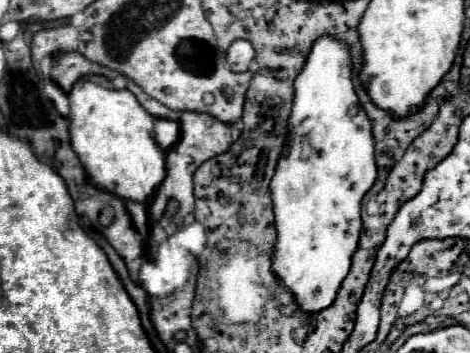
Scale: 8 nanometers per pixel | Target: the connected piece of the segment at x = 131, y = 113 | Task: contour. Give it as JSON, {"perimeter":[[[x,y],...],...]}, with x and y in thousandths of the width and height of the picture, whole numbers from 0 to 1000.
{"perimeter":[[[209,212],[170,224],[145,263],[145,280],[149,280],[145,337],[149,337],[153,422],[166,439],[191,518],[213,541],[243,547],[260,569],[315,581],[315,569],[323,569],[323,547],[332,547],[332,535],[340,530],[340,513],[349,513],[349,467],[353,467],[349,428],[336,416],[323,382],[328,331],[302,309],[302,297],[272,252],[238,252],[238,235],[226,218],[209,218]]]}

